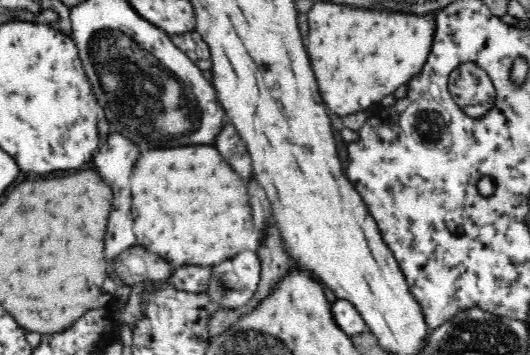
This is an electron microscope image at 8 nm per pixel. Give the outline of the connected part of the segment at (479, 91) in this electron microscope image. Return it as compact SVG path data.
M474 63L450 73L448 92L469 117L482 117L493 106L495 88L484 69Z

